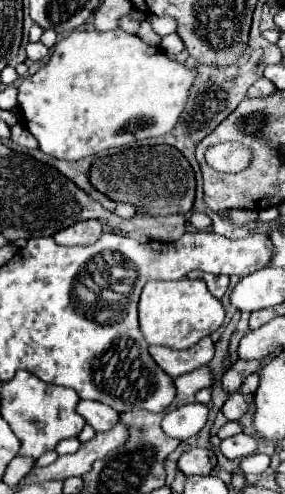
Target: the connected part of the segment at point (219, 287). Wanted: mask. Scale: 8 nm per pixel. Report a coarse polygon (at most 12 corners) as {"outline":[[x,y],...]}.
{"outline":[[191,271],[189,279],[203,279],[211,295],[221,299],[229,277]]}

